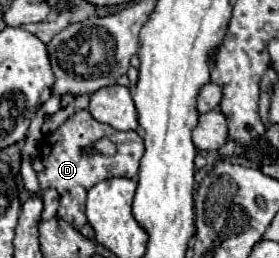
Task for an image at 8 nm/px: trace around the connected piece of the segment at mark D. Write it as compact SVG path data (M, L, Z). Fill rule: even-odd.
M79 110L71 118L67 118L65 124L61 124L55 132L45 136L45 142L41 146L39 156L41 156L41 162L45 166L41 172L37 172L41 188L43 190L55 188L59 192L61 206L57 210L57 216L63 222L71 224L75 230L81 230L87 224L85 196L95 184L99 184L101 180L107 180L107 178L117 178L117 176L123 176L123 178L135 178L137 176L139 160L143 156L143 138L133 130L119 132L119 130L91 118L91 114L87 110ZM101 138L109 138L115 144L117 152L113 156L105 156L99 152L93 152L93 154L85 152L87 146L93 146Z

